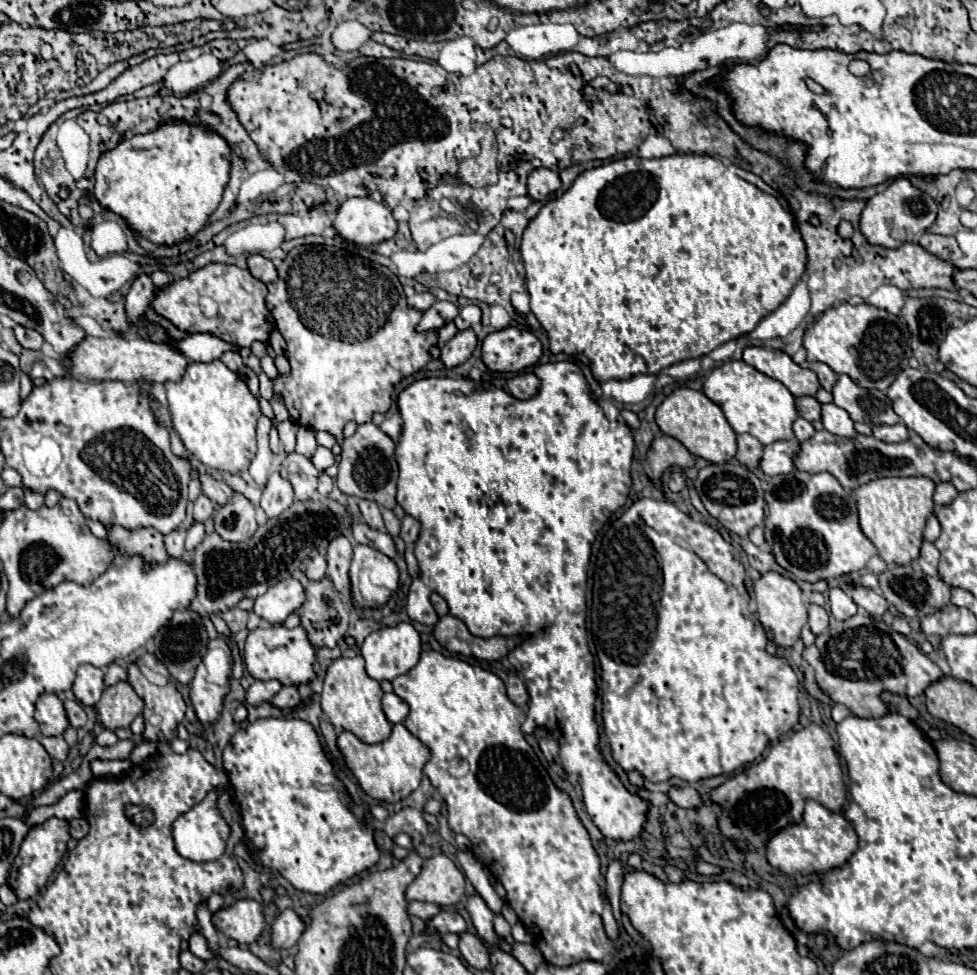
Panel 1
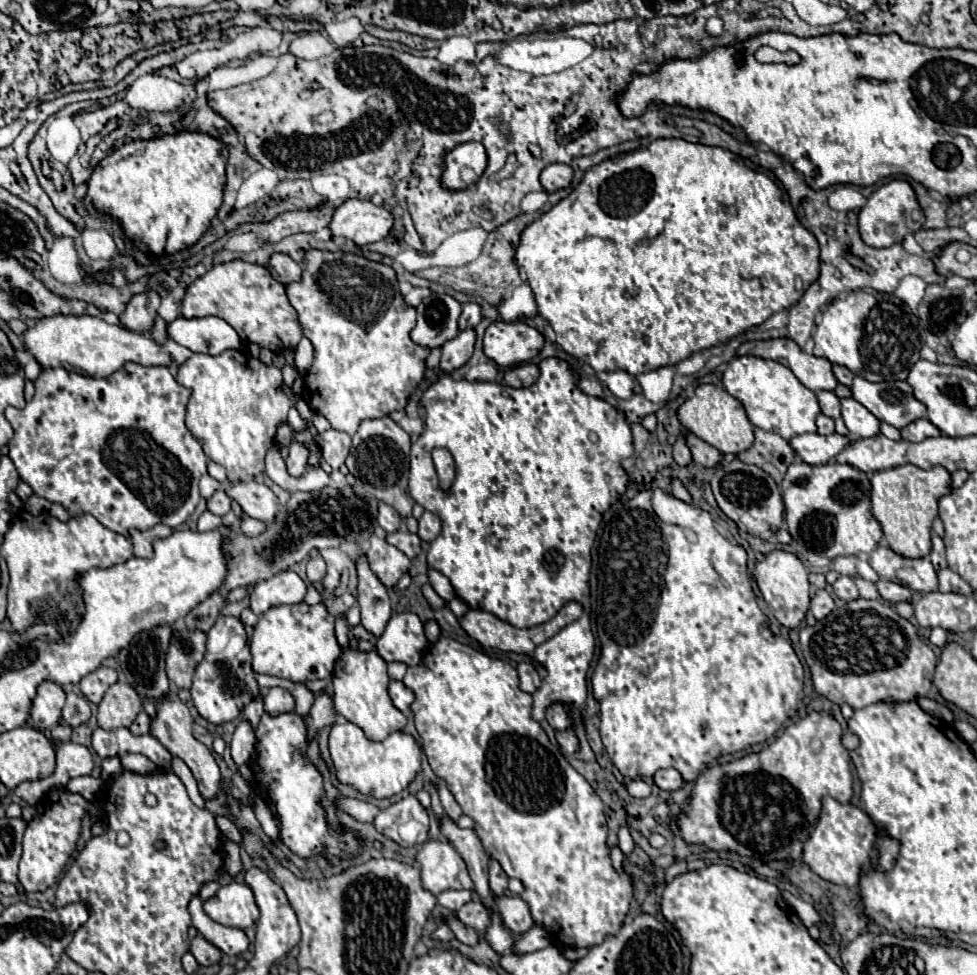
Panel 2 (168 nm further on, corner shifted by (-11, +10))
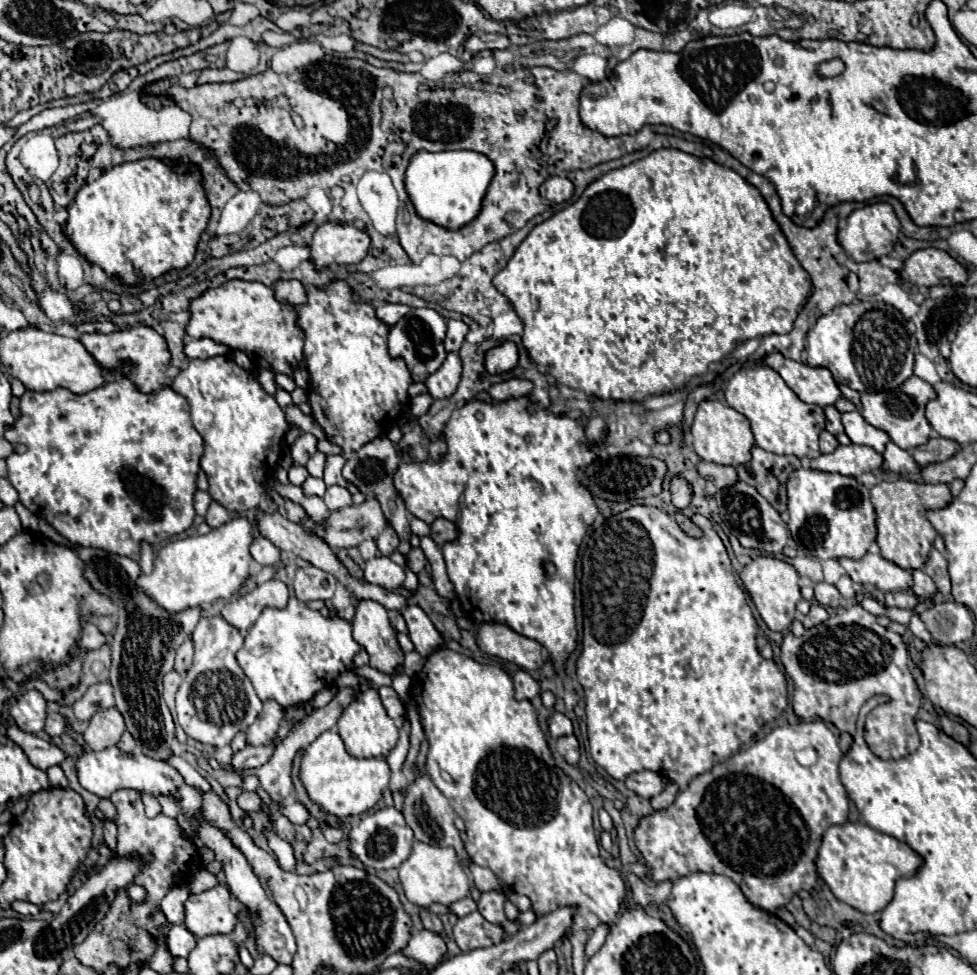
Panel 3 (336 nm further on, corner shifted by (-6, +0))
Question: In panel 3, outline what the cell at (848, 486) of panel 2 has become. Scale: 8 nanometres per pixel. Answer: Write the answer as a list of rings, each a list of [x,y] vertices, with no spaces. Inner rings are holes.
[[[796,470],[788,476],[788,512],[790,536],[814,558],[862,558],[876,540],[876,514],[870,502],[870,490],[850,476]]]

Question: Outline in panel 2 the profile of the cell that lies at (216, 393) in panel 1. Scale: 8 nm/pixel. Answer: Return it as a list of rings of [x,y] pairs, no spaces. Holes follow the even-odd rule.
[[[239,350],[217,356],[193,354],[179,366],[177,382],[191,390],[187,402],[187,428],[201,442],[205,454],[225,466],[231,482],[249,480],[263,472],[263,456],[275,442],[279,422],[287,420],[291,398],[277,390],[281,370]]]

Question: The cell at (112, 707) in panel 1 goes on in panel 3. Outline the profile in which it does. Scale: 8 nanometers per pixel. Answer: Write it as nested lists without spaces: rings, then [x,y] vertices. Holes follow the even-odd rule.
[[[116,708],[96,712],[96,716],[92,716],[86,732],[82,734],[84,742],[86,742],[84,746],[86,746],[86,750],[92,750],[92,752],[100,752],[104,748],[116,746],[124,730],[126,730],[124,718],[120,716],[120,712]]]

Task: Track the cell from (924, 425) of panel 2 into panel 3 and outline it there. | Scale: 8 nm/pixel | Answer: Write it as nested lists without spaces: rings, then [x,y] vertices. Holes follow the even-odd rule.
[[[934,436],[926,444],[916,446],[912,450],[912,458],[920,466],[924,466],[924,464],[934,464],[934,462],[944,462],[944,460],[956,456],[958,450],[960,450],[960,444],[956,444],[954,440],[948,440],[948,438],[942,438],[942,436]]]

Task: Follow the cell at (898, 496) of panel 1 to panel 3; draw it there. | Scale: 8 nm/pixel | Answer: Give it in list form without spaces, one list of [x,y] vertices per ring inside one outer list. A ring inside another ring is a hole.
[[[898,478],[894,482],[880,482],[870,490],[870,494],[872,494],[872,504],[876,508],[876,526],[878,526],[876,542],[882,550],[882,556],[904,570],[922,568],[936,538],[934,530],[930,534],[930,522],[924,516],[924,512],[930,508],[944,508],[950,504],[952,496],[948,486],[918,484],[906,478]]]

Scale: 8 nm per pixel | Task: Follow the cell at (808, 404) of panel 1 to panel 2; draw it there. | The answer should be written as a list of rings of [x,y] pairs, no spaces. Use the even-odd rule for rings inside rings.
[[[819,390],[817,392],[817,400],[819,400],[819,406],[821,406],[821,412],[829,418],[839,418],[841,410],[839,410],[839,398],[829,392],[829,390]]]

